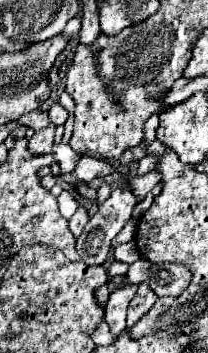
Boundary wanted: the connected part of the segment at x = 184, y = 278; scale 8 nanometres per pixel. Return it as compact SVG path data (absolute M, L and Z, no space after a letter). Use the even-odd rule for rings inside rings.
M139 258L129 266L129 282L149 282L157 296L177 296L189 286L191 272L179 264L153 264Z

